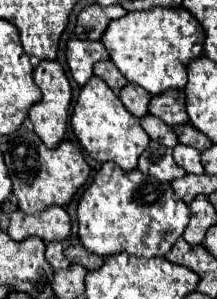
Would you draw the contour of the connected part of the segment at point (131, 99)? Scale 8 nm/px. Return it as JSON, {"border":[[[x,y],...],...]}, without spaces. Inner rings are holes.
{"border":[[[127,84],[121,92],[119,92],[119,100],[123,102],[123,106],[137,118],[143,118],[145,114],[149,114],[147,106],[151,96],[147,92],[143,92],[143,88],[139,88],[137,84]]]}

